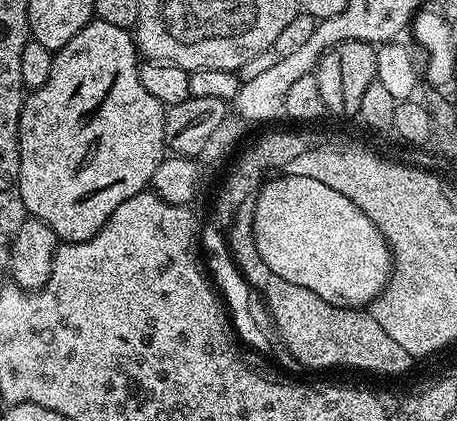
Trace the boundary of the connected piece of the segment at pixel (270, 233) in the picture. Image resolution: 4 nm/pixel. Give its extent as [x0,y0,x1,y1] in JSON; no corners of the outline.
[252,172,392,309]

